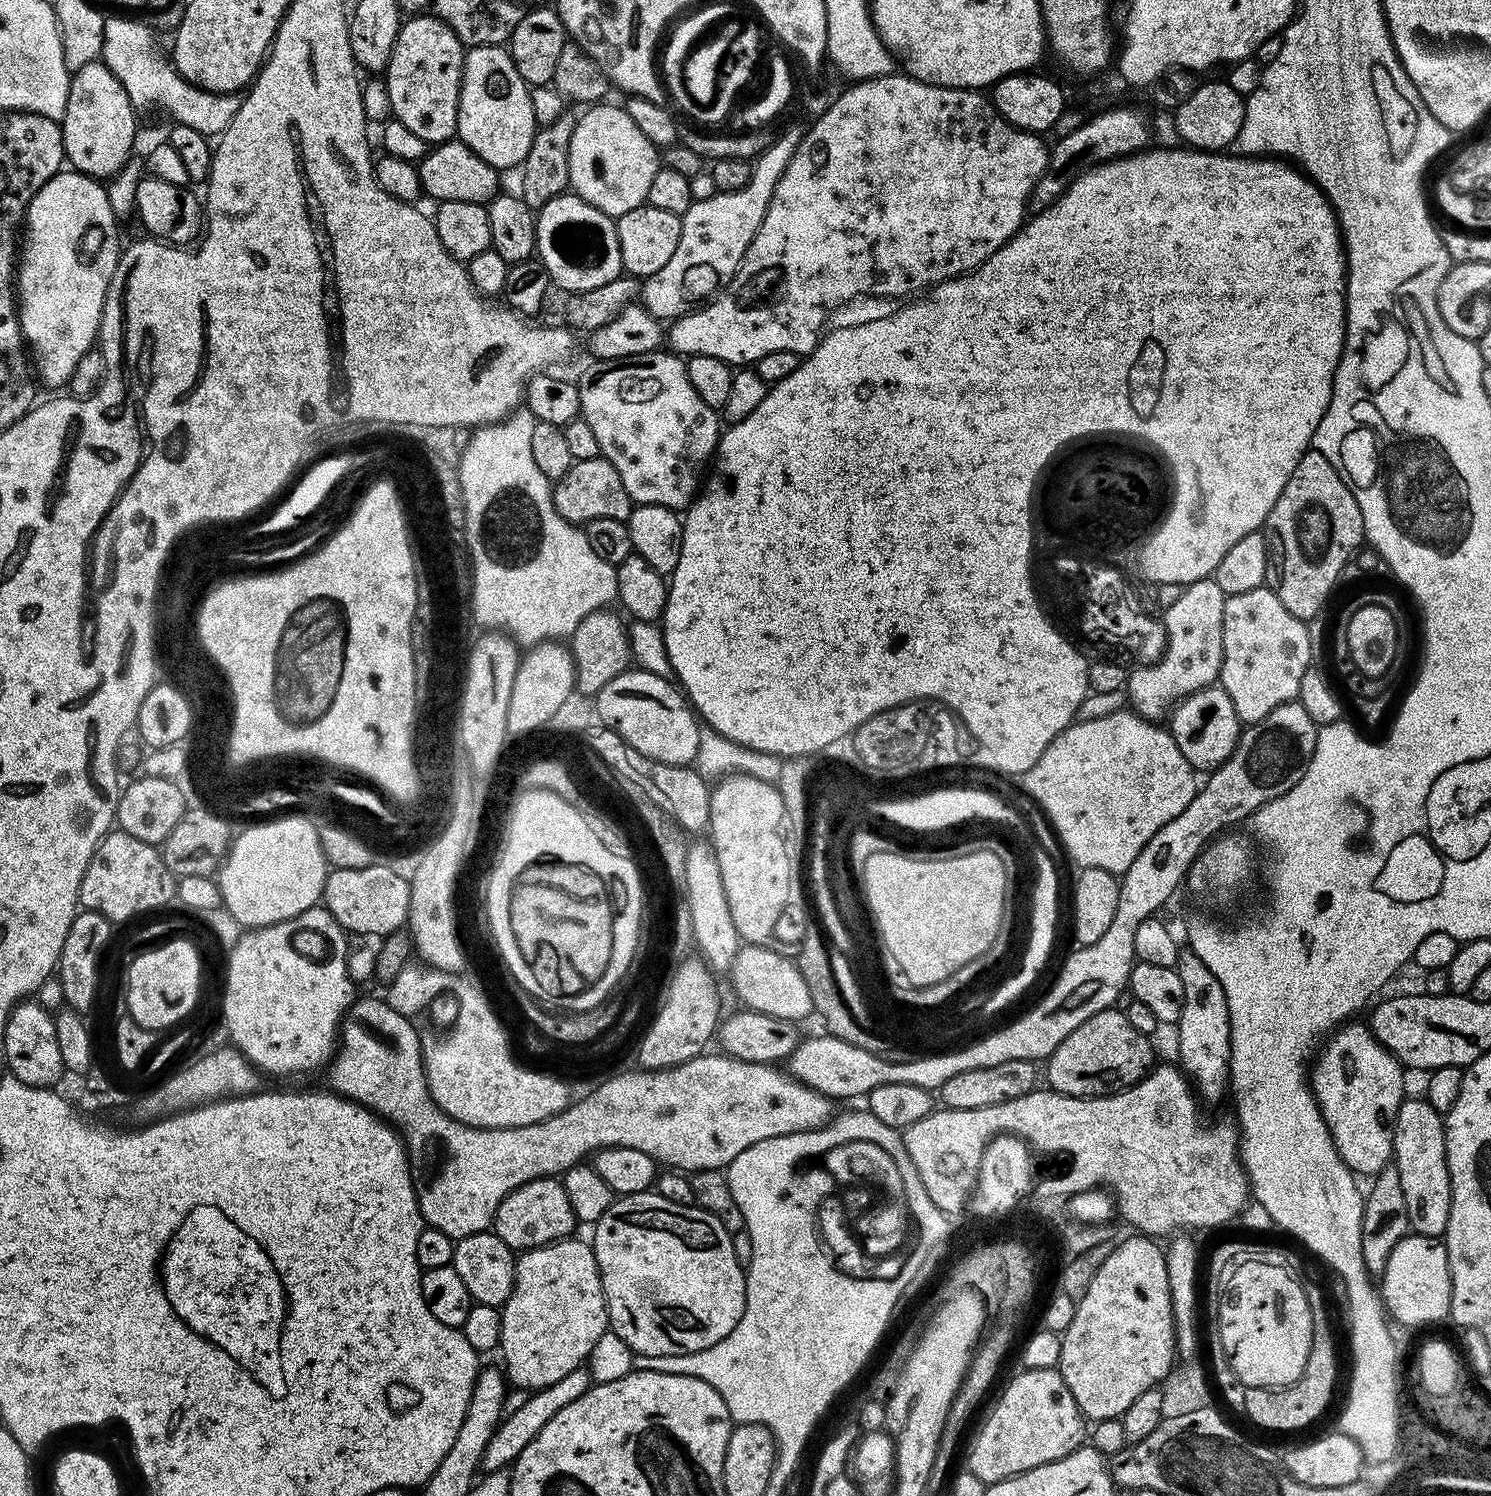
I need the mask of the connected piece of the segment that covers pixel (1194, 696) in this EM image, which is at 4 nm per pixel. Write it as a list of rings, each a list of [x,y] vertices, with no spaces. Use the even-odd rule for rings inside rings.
[[[1219,686],[1191,692],[1183,700],[1176,701],[1167,717],[1166,727],[1172,733],[1178,750],[1182,750],[1194,770],[1211,770],[1225,764],[1236,749],[1242,731],[1240,719],[1234,710],[1234,702],[1230,702],[1230,694],[1226,694],[1226,690]]]

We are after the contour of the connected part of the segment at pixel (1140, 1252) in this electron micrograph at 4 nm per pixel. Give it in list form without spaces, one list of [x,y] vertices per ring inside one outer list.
[[[1132,1234],[1121,1239],[1109,1258],[1099,1266],[1086,1296],[1076,1302],[1074,1322],[1070,1322],[1068,1329],[1060,1336],[1058,1371],[1070,1394],[1074,1394],[1080,1415],[1089,1421],[1120,1418],[1140,1394],[1155,1389],[1165,1381],[1177,1363],[1174,1314],[1164,1261],[1165,1249],[1156,1244],[1159,1243],[1155,1239],[1143,1234]]]

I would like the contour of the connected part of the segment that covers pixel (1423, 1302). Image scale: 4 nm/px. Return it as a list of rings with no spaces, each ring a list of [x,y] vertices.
[[[1404,1235],[1386,1258],[1384,1273],[1378,1280],[1378,1291],[1387,1315],[1395,1323],[1397,1320],[1400,1324],[1436,1324],[1443,1316],[1445,1319],[1452,1307],[1452,1275],[1443,1239]]]

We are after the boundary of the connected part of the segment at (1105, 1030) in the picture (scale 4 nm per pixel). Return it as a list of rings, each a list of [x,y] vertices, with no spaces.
[[[1110,1007],[1092,1015],[1056,1047],[1046,1061],[1047,1087],[1063,1096],[1112,1096],[1133,1088],[1153,1067],[1152,1043],[1131,1026],[1125,1011]]]

